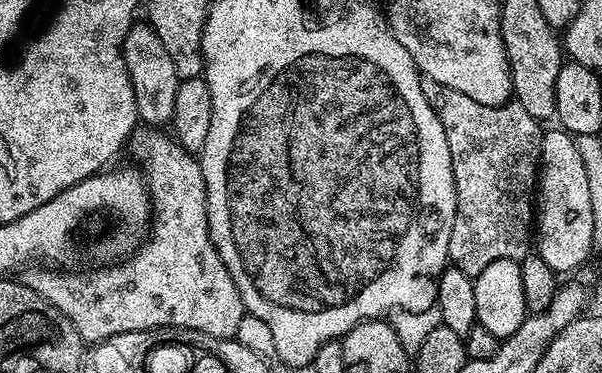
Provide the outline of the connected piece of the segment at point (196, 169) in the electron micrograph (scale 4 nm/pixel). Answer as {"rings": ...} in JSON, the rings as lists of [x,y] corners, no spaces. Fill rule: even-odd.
{"rings":[[[137,129],[130,138],[130,149],[132,147],[132,155],[137,159],[135,162],[144,163],[142,174],[148,185],[148,198],[152,200],[150,230],[131,255],[115,265],[108,265],[112,267],[104,267],[101,271],[84,271],[81,275],[76,271],[28,269],[23,272],[24,286],[34,289],[34,293],[57,307],[76,327],[85,344],[112,341],[120,337],[116,335],[152,331],[155,327],[185,327],[189,333],[235,339],[238,325],[246,314],[242,297],[234,285],[234,277],[230,277],[226,265],[222,265],[222,257],[218,257],[218,249],[214,249],[214,241],[210,241],[206,181],[202,177],[200,160],[177,143],[171,134],[164,133],[160,129]]]}

